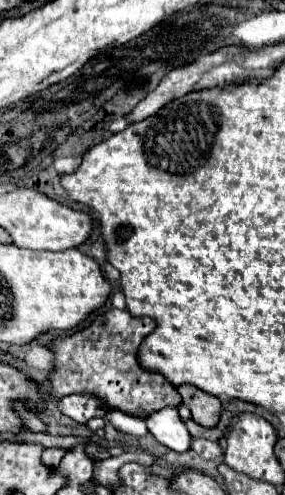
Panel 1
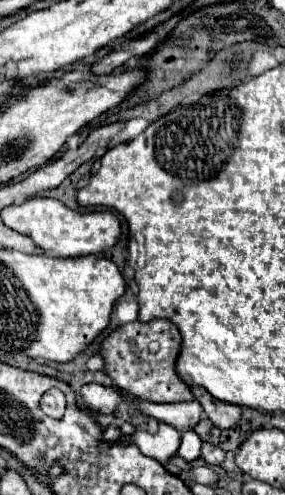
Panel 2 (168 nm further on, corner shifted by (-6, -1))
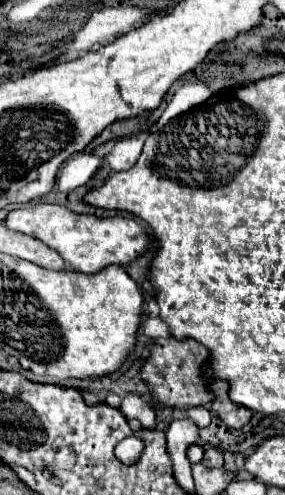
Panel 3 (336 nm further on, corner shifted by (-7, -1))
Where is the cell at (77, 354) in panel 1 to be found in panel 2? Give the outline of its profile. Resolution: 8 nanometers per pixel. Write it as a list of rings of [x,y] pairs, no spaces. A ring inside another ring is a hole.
[[[157,318],[151,322],[131,322],[123,324],[113,334],[109,334],[101,346],[99,356],[103,356],[103,372],[113,380],[113,384],[125,394],[133,394],[141,400],[155,404],[173,404],[193,400],[193,394],[185,382],[175,374],[175,358],[181,348],[181,334],[177,326],[167,318]]]

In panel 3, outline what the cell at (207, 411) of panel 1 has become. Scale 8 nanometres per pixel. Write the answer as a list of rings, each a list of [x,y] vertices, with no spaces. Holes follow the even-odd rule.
[[[214,380],[212,382],[212,392],[216,394],[216,400],[212,402],[212,408],[216,410],[218,418],[222,422],[226,422],[230,428],[244,428],[250,422],[254,412],[244,408],[244,406],[234,404],[228,396],[228,390],[230,390],[230,384],[226,380]]]

